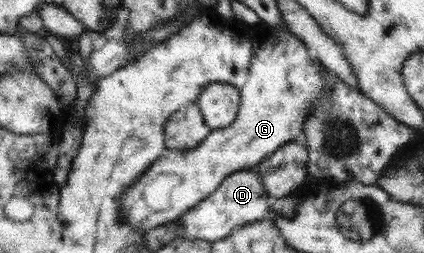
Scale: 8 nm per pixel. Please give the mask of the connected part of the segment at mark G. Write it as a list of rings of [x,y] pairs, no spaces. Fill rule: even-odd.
[[[259,25],[252,31],[252,36],[255,53],[251,58],[247,81],[239,88],[240,104],[236,118],[226,128],[211,129],[209,135],[190,150],[165,148],[151,167],[147,168],[137,181],[121,194],[122,205],[118,206],[120,220],[132,230],[144,234],[156,226],[178,220],[208,195],[213,194],[228,175],[249,170],[283,144],[296,140],[302,134],[305,116],[336,76],[320,61],[312,58],[306,45],[290,31]]]

